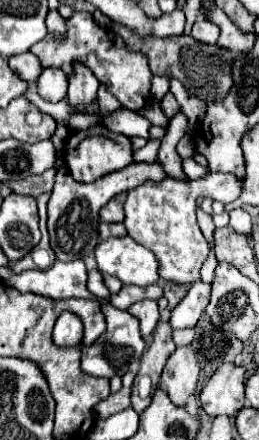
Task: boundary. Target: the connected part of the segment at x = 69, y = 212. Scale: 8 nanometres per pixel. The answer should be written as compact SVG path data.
M132 163L124 169L112 171L100 177L94 183L78 183L72 179L66 167L60 167L56 173L56 183L52 189L52 197L48 201L48 231L50 231L50 245L60 261L82 259L86 253L92 253L98 245L98 211L106 201L122 191L130 191L144 181L162 181L166 177L160 163Z

